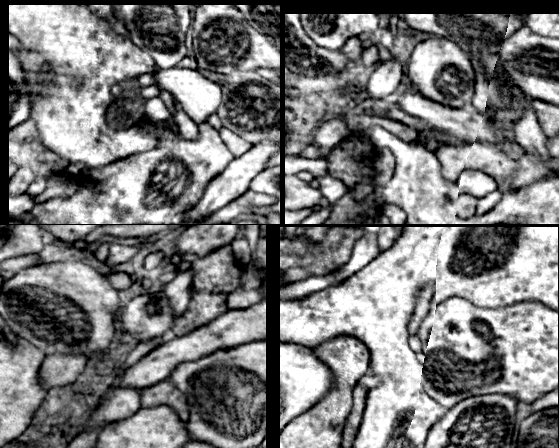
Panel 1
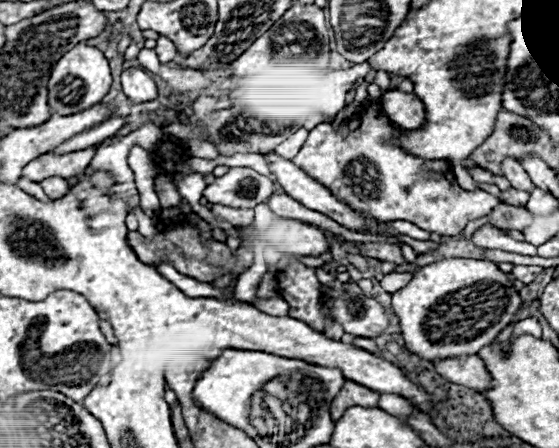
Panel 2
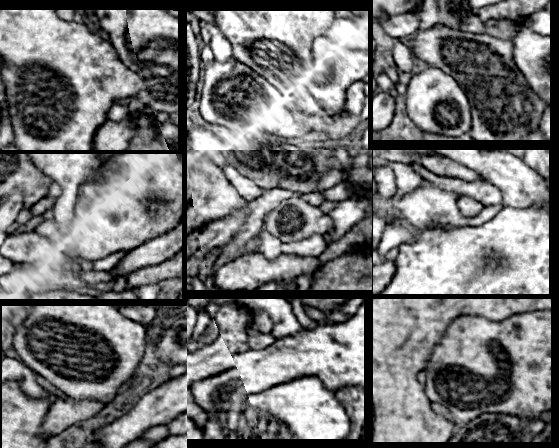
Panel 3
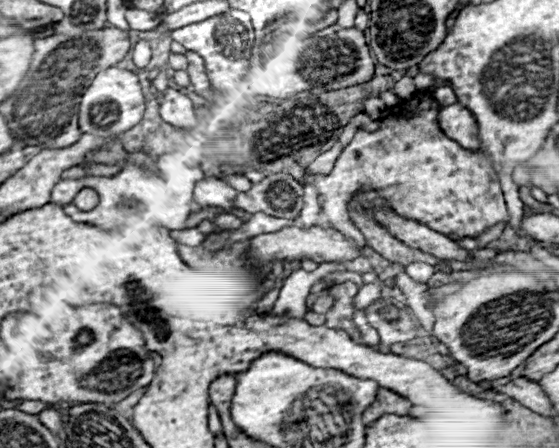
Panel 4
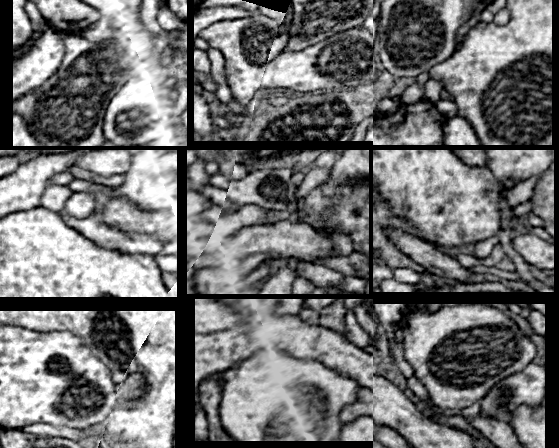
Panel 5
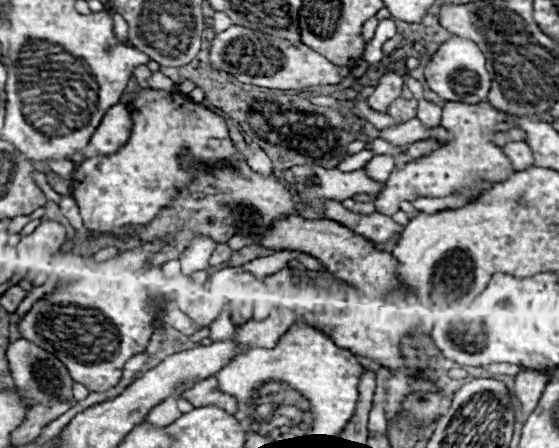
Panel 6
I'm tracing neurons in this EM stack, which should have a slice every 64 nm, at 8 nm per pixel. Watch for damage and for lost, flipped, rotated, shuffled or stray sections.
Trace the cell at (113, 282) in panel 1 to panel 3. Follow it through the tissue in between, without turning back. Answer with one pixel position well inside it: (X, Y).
(145, 316)

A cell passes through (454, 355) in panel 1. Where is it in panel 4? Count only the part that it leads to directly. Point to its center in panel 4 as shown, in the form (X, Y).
(90, 354)

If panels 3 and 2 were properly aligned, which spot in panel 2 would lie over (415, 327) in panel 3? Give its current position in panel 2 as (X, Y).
(116, 300)

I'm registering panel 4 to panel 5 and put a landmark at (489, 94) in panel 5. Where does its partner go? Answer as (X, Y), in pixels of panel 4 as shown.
(484, 74)

